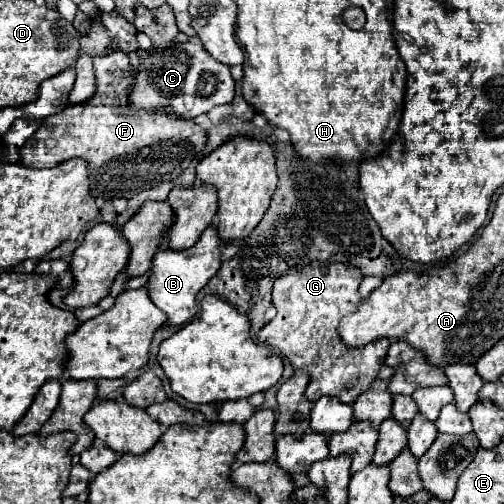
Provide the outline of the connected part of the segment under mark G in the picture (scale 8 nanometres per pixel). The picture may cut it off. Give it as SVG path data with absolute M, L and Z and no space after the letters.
M311 262L309 266L287 270L273 286L273 306L277 308L277 316L261 328L259 340L277 348L289 358L293 368L311 374L305 392L311 402L317 402L321 396L335 396L345 404L353 404L357 396L369 388L385 362L391 344L389 338L379 338L377 342L369 342L369 346L349 348L341 342L337 332L341 318L351 314L361 300L361 280L363 274L355 266Z

